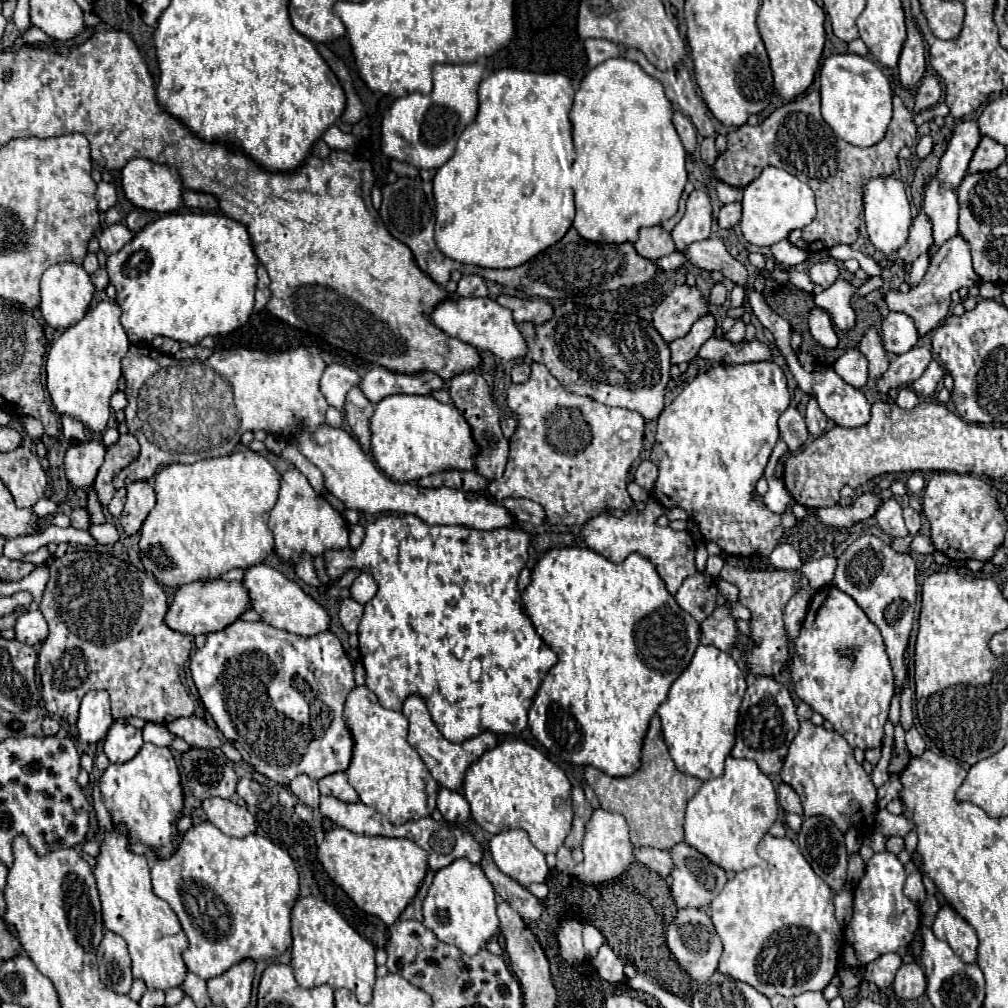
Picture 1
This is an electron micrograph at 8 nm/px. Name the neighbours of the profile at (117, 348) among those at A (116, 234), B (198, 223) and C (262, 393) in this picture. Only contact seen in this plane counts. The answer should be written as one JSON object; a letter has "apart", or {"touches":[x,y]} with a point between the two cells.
{"A":"apart","B":{"touches":[120,322]},"C":{"touches":[122,359]}}

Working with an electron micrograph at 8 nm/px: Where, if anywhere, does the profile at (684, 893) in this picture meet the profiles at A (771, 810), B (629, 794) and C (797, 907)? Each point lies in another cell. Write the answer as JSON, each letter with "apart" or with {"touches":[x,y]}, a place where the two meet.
{"A":{"touches":[704,855]},"B":{"touches":[675,844]},"C":{"touches":[717,894]}}

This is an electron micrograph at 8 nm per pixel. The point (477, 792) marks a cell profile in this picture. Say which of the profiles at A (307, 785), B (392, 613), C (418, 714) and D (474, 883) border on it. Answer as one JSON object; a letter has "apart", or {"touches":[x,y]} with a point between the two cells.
{"A":"apart","B":{"touches":[508,737]},"C":{"touches":[475,760]},"D":"apart"}

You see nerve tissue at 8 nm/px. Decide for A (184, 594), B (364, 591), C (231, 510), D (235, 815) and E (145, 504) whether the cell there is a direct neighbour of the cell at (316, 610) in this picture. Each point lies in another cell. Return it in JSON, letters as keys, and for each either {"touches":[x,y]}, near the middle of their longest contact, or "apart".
{"A":{"touches":[246,592]},"B":"apart","C":{"touches":[254,565]},"D":"apart","E":"apart"}

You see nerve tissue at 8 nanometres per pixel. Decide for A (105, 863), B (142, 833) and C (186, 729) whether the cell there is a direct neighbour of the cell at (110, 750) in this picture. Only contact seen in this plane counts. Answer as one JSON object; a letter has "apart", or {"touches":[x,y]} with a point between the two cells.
{"A":"apart","B":{"touches":[131,758]},"C":"apart"}

